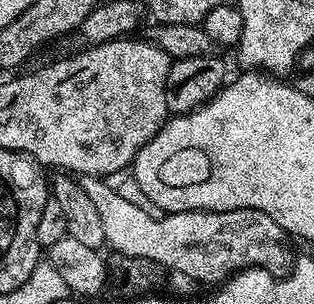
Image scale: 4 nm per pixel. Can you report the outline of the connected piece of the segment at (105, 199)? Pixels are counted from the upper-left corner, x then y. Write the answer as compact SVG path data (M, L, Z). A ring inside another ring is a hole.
M82 176L80 182L83 190L87 190L87 198L91 198L91 202L95 202L95 207L99 210L99 218L103 221L105 244L111 246L113 252L151 258L170 273L178 272L181 276L202 280L203 283L209 284L208 286L228 280L234 272L239 272L243 268L265 268L277 274L290 267L291 255L289 256L289 248L285 245L287 233L277 225L275 218L267 218L267 214L259 210L240 208L230 212L170 212L160 216L148 216L143 210L139 210L139 206L127 202L127 198L123 198L114 185L113 188L109 185L108 179Z

